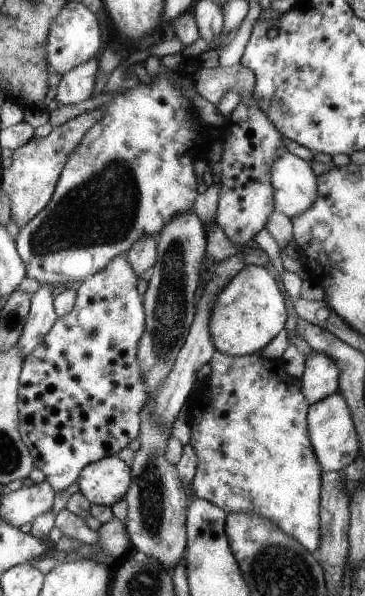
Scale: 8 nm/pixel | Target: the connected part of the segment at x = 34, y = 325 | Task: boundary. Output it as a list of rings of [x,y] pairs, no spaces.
[[[39,284],[39,288],[30,296],[31,305],[28,316],[25,318],[21,336],[16,342],[23,352],[23,358],[27,354],[31,354],[31,350],[36,348],[52,328],[53,322],[56,322],[56,311],[52,303],[52,288],[53,286],[50,284]]]

